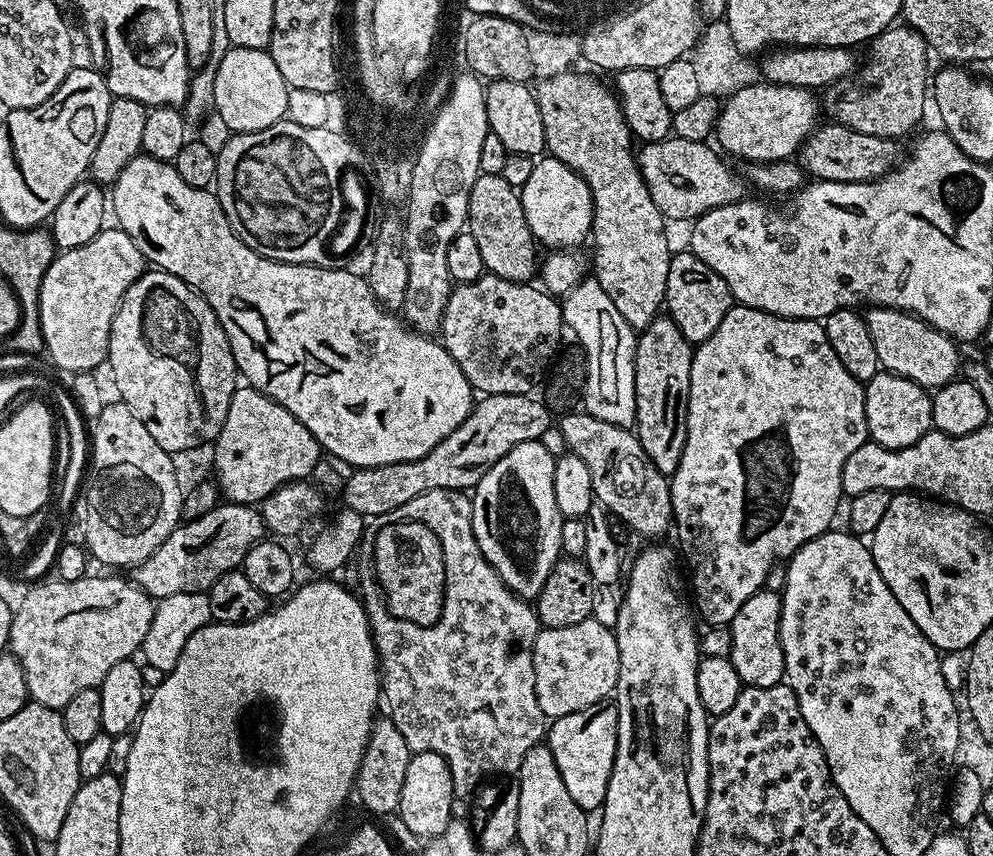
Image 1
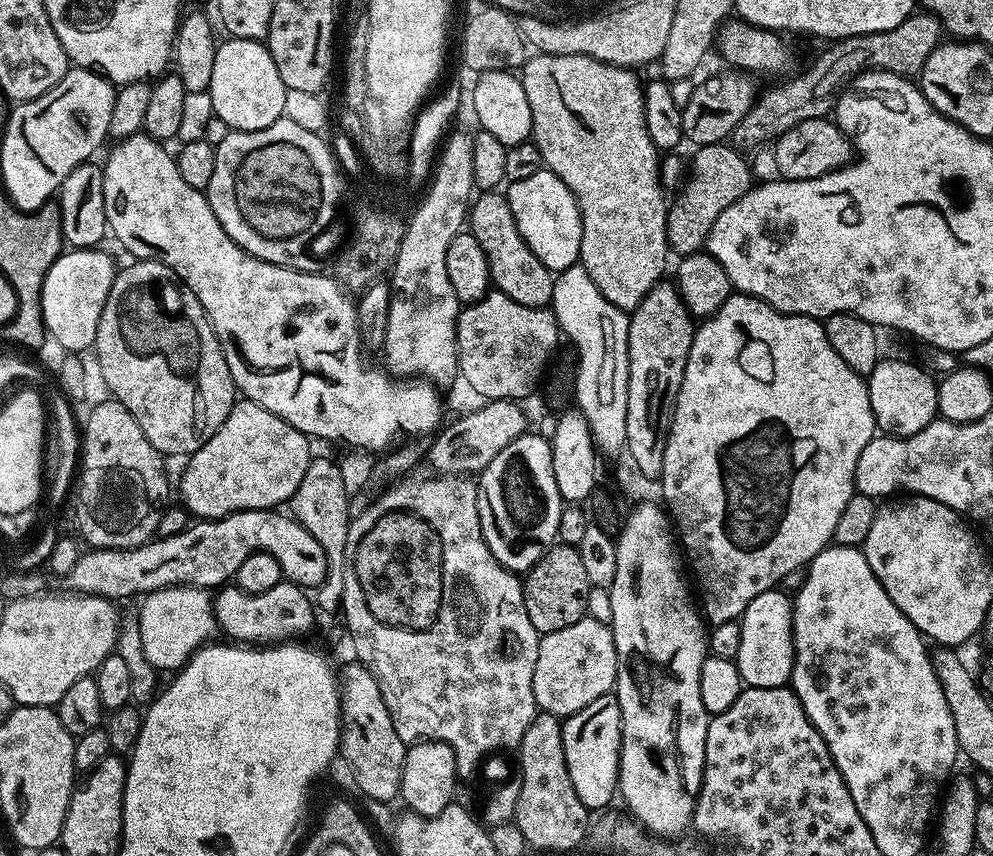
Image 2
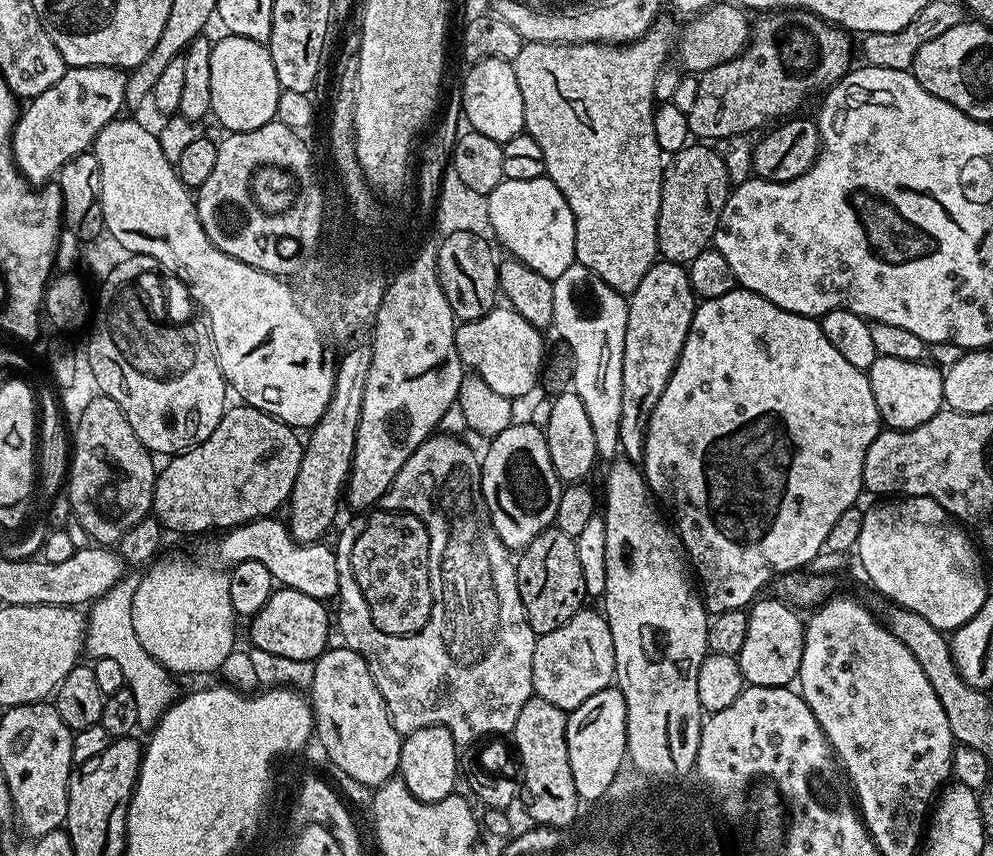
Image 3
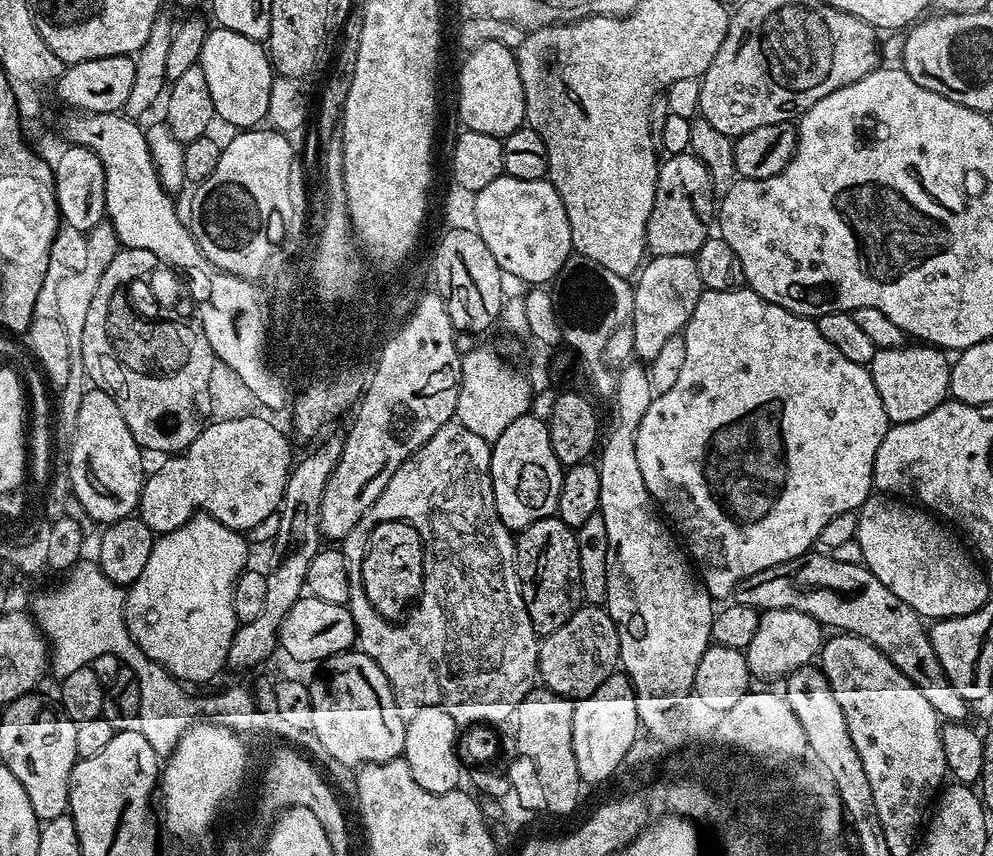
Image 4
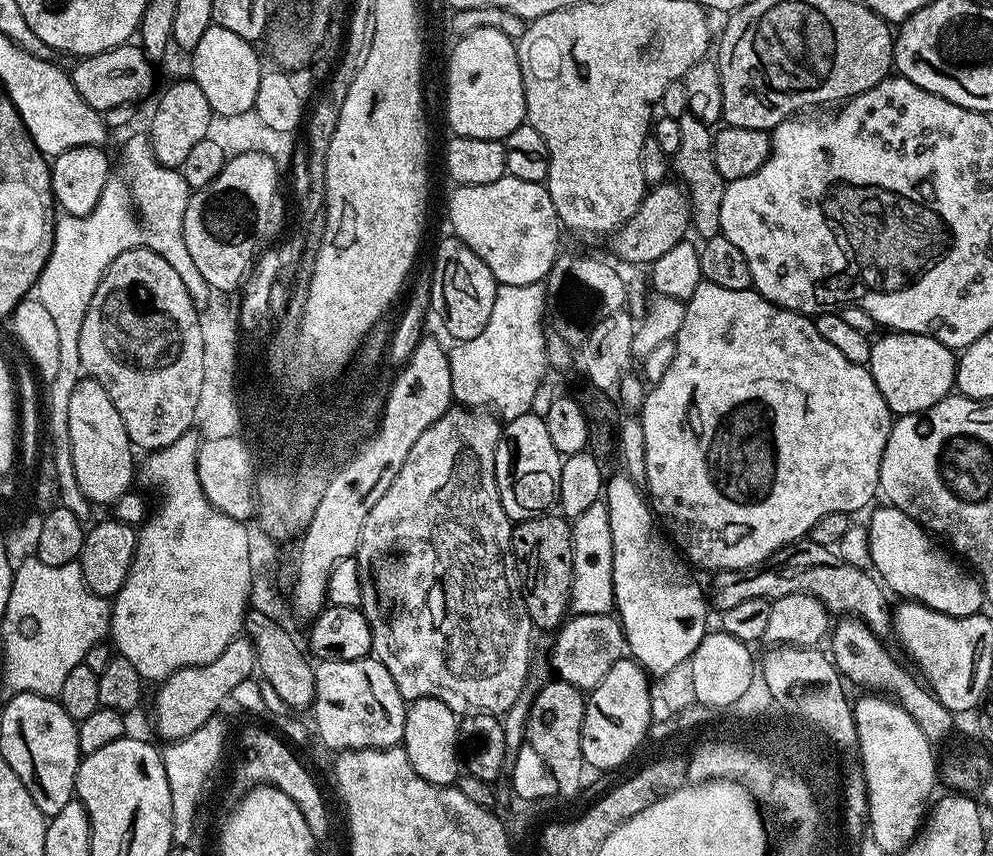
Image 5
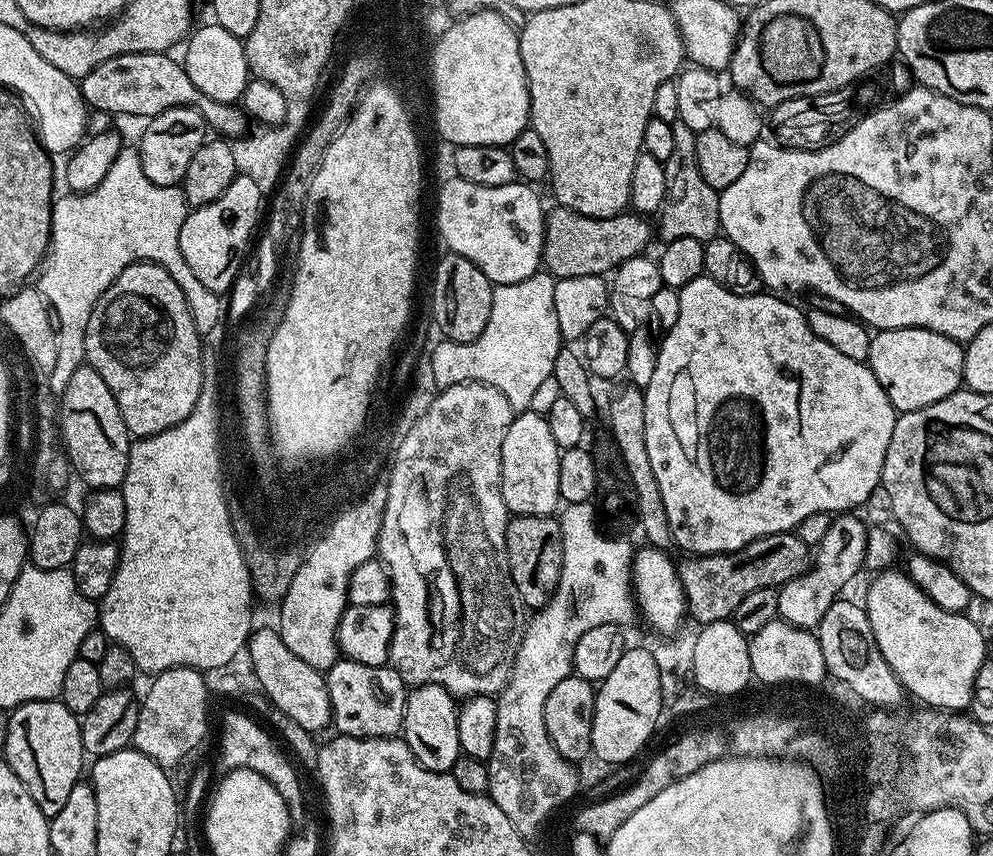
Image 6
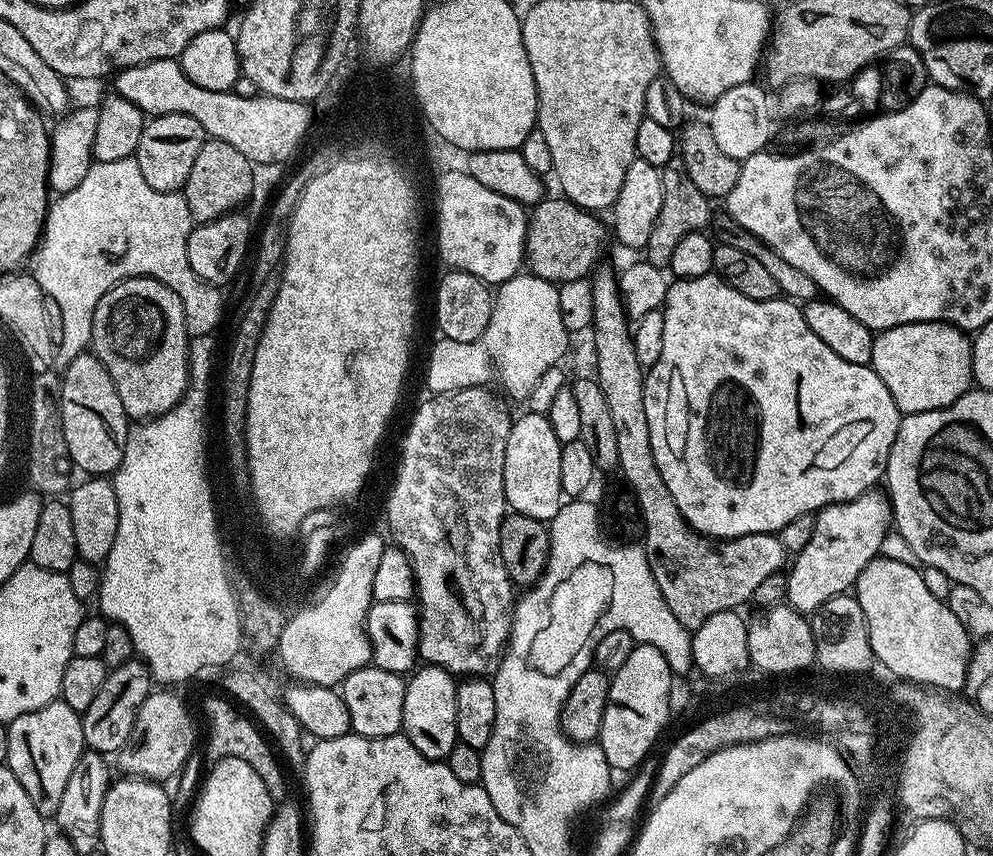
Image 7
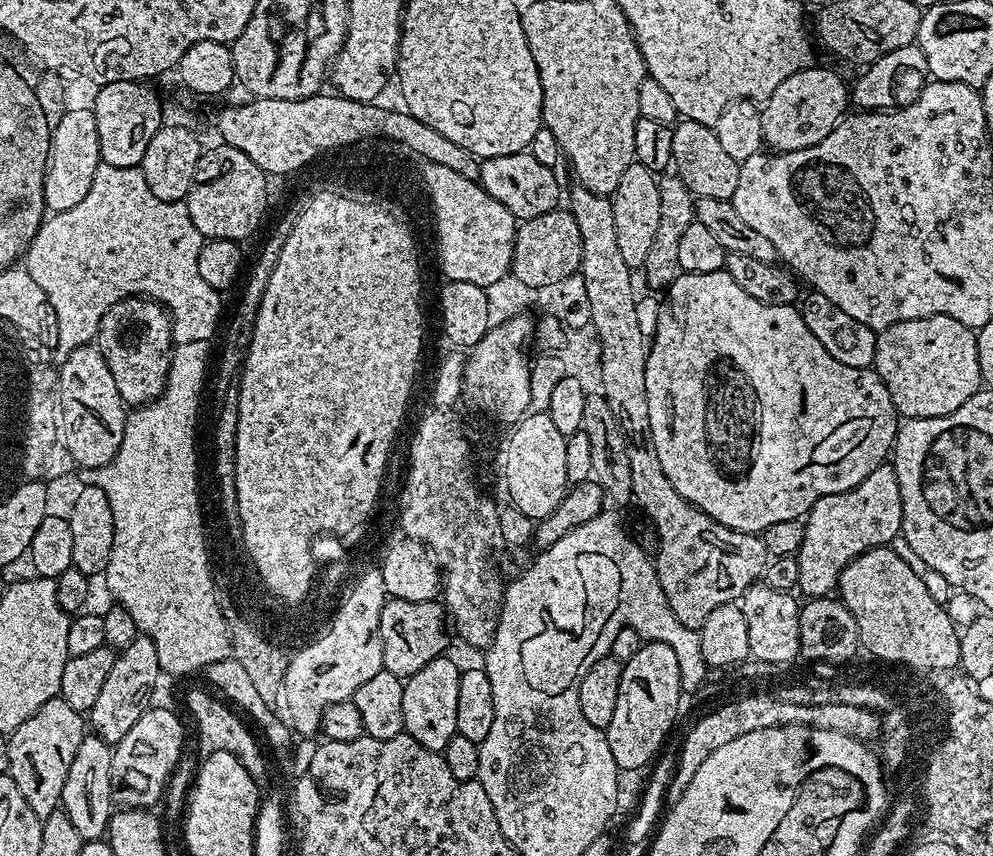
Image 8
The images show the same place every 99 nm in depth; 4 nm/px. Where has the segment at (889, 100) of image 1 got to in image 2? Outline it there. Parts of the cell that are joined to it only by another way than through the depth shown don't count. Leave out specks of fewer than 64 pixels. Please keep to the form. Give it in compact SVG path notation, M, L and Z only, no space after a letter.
M923 10L913 11L894 30L882 30L874 34L858 34L845 40L829 43L828 48L801 76L772 88L761 95L752 109L734 126L730 143L737 150L771 145L786 130L798 126L798 122L810 122L810 118L828 118L833 115L836 100L841 92L863 72L893 72L899 76L915 77L924 69L926 58L942 43L940 19Z

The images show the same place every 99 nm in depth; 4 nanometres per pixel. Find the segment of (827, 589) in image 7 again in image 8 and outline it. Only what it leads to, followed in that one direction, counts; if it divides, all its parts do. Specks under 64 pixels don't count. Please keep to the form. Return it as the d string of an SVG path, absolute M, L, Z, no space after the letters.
M891 455L879 456L854 482L845 488L818 494L814 502L802 513L801 581L812 588L820 588L832 579L832 569L848 552L874 540L889 542L902 532L902 492L898 490L896 462Z

